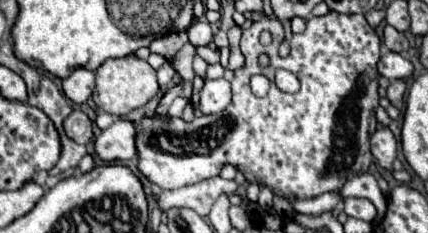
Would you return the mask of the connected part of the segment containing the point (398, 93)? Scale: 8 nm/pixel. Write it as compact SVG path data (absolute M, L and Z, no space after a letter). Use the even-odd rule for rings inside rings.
M391 81L389 89L387 89L387 99L391 101L391 105L395 105L397 109L403 107L403 97L405 97L405 81Z

